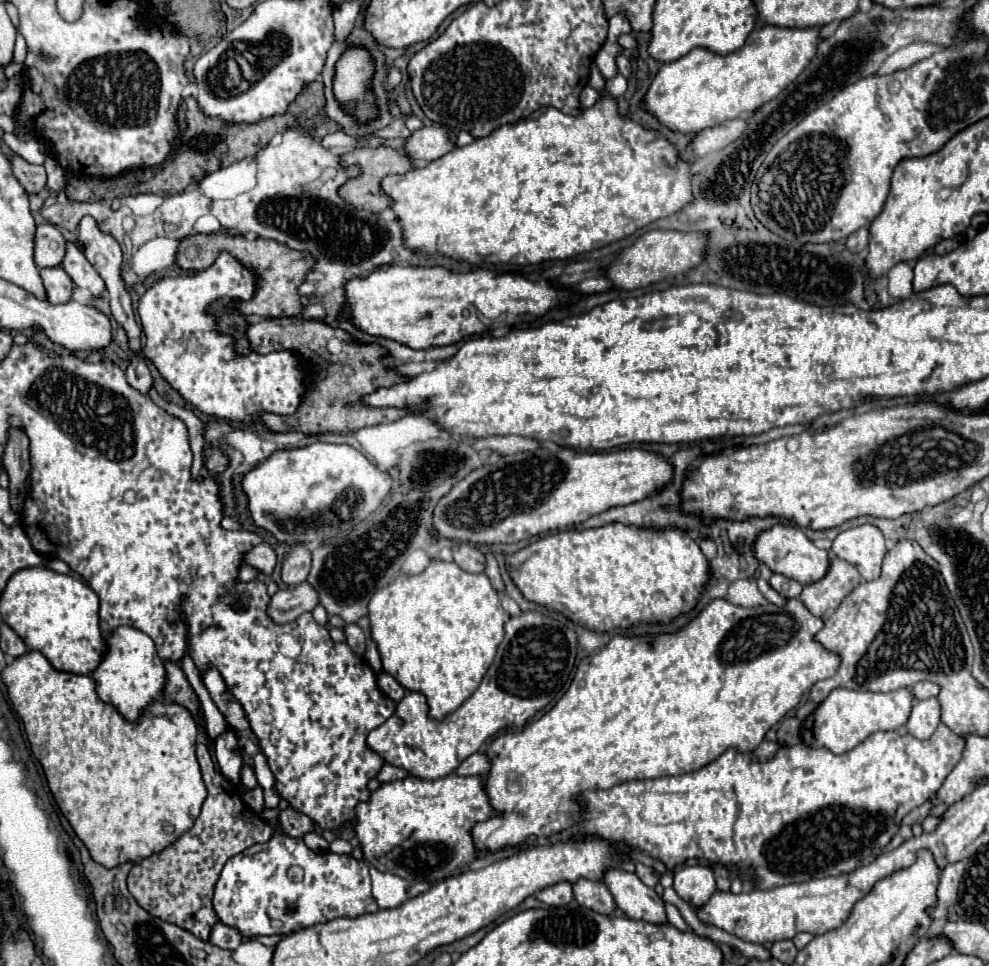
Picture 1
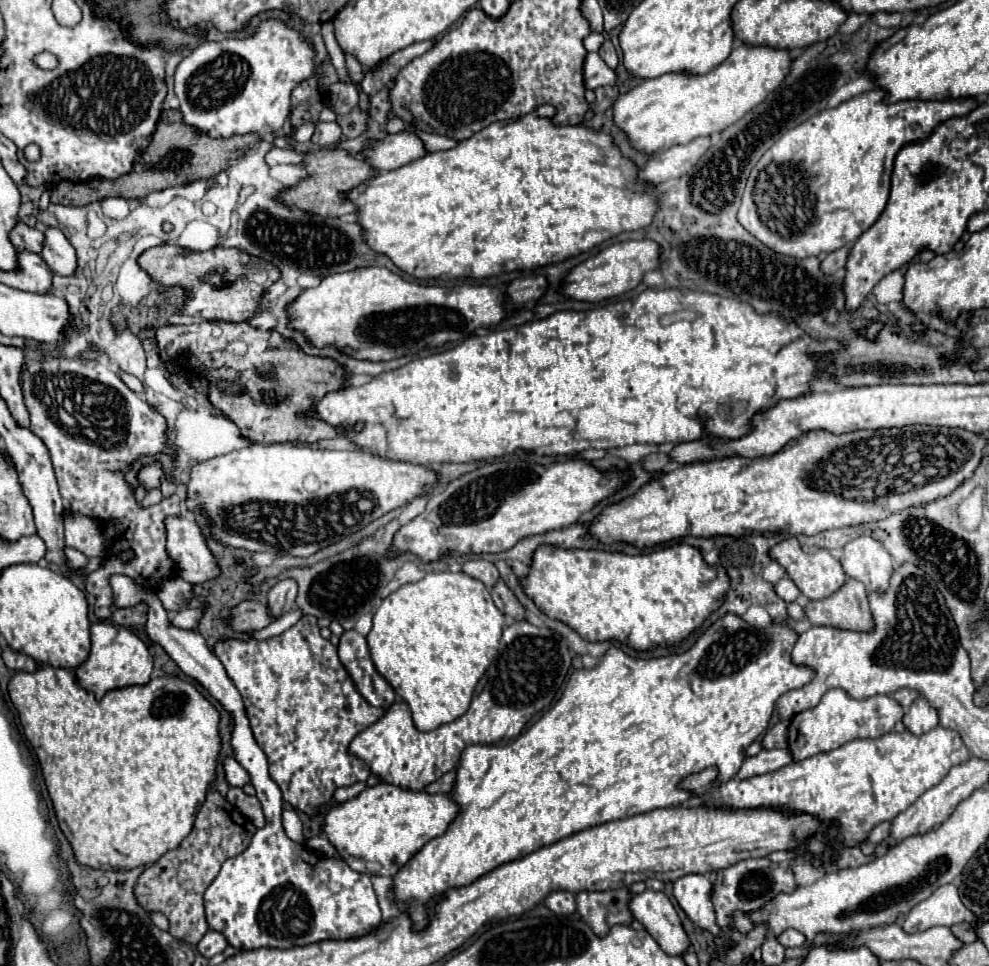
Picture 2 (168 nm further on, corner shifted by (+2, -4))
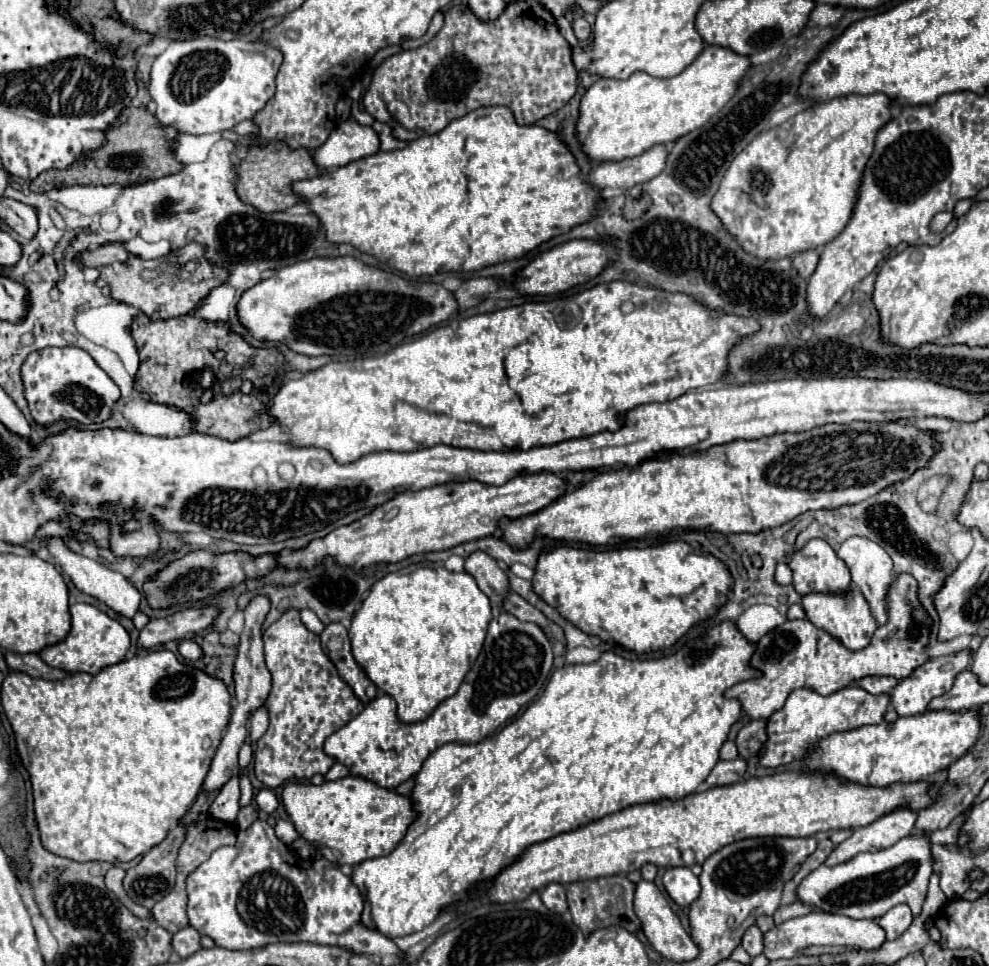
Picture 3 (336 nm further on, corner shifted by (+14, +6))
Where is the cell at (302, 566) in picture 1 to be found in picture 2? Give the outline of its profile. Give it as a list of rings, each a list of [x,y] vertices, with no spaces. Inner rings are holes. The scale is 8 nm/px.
[[[295,580],[277,582],[267,594],[267,608],[269,608],[271,616],[281,618],[283,614],[287,614],[295,604],[295,596],[297,596],[297,582]]]

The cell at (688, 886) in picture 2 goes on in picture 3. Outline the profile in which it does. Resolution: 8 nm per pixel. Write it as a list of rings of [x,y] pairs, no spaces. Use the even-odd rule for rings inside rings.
[[[687,866],[669,868],[663,876],[663,886],[673,902],[679,906],[691,906],[701,894],[699,878]]]

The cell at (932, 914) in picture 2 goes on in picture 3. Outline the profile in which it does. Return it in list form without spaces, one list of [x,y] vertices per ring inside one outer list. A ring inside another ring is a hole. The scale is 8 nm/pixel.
[[[899,904],[895,908],[891,908],[881,920],[879,924],[885,928],[887,932],[887,940],[895,940],[899,938],[913,922],[913,912],[909,910],[909,906],[905,904]]]

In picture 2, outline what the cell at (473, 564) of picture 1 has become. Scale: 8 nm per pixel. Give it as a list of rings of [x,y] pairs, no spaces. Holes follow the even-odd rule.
[[[481,558],[479,560],[465,562],[463,564],[463,572],[469,574],[469,576],[473,576],[473,578],[477,578],[477,580],[481,580],[489,590],[499,580],[499,570],[495,568],[495,564],[493,562],[487,562],[487,560],[481,560]]]

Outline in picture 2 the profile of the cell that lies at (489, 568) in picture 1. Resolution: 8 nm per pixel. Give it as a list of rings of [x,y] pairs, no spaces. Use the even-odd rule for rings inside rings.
[[[499,580],[495,588],[491,588],[491,596],[493,596],[493,602],[497,604],[497,608],[503,614],[513,616],[515,620],[523,620],[525,618],[525,608],[519,604],[515,594],[507,588],[507,584],[503,580]]]

